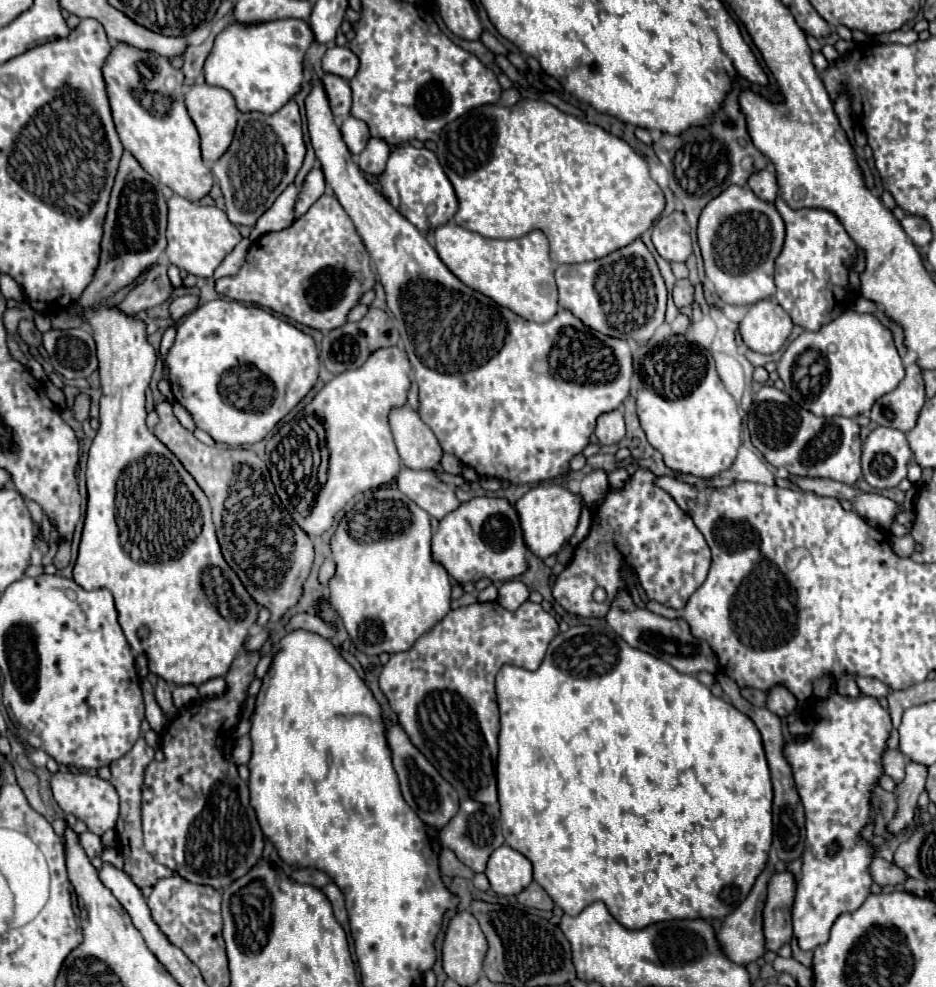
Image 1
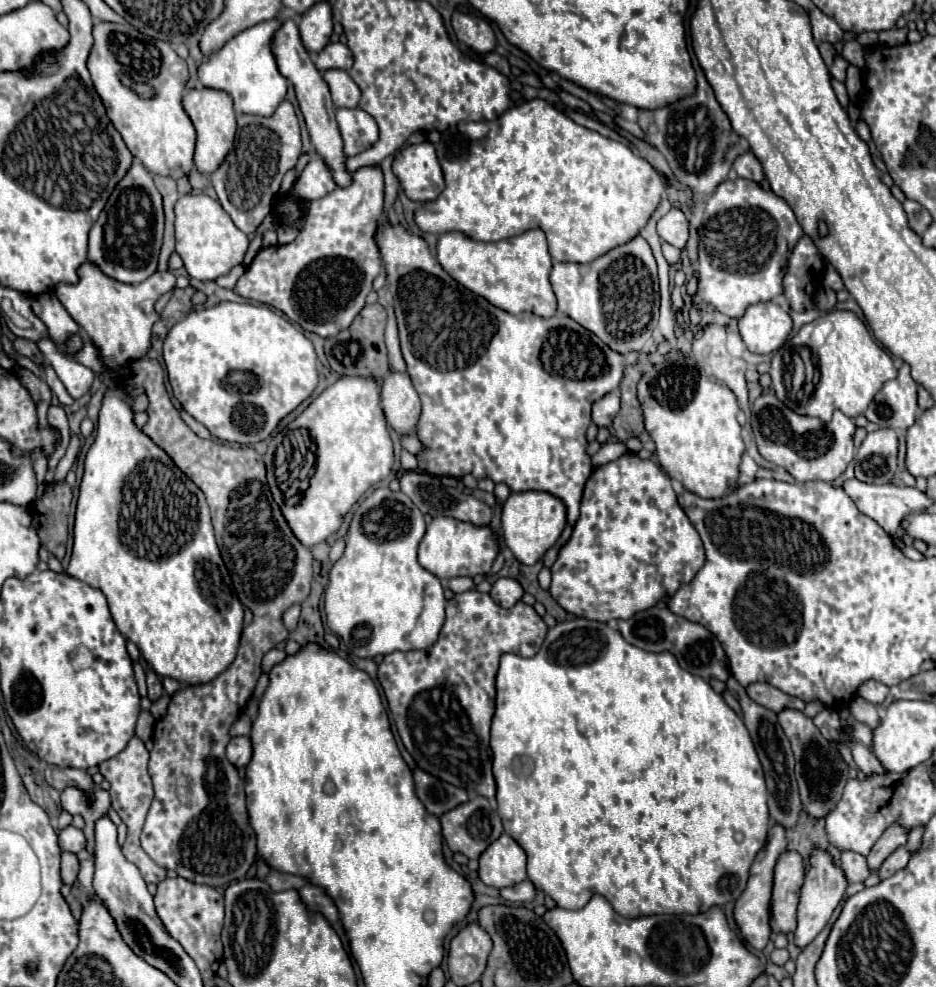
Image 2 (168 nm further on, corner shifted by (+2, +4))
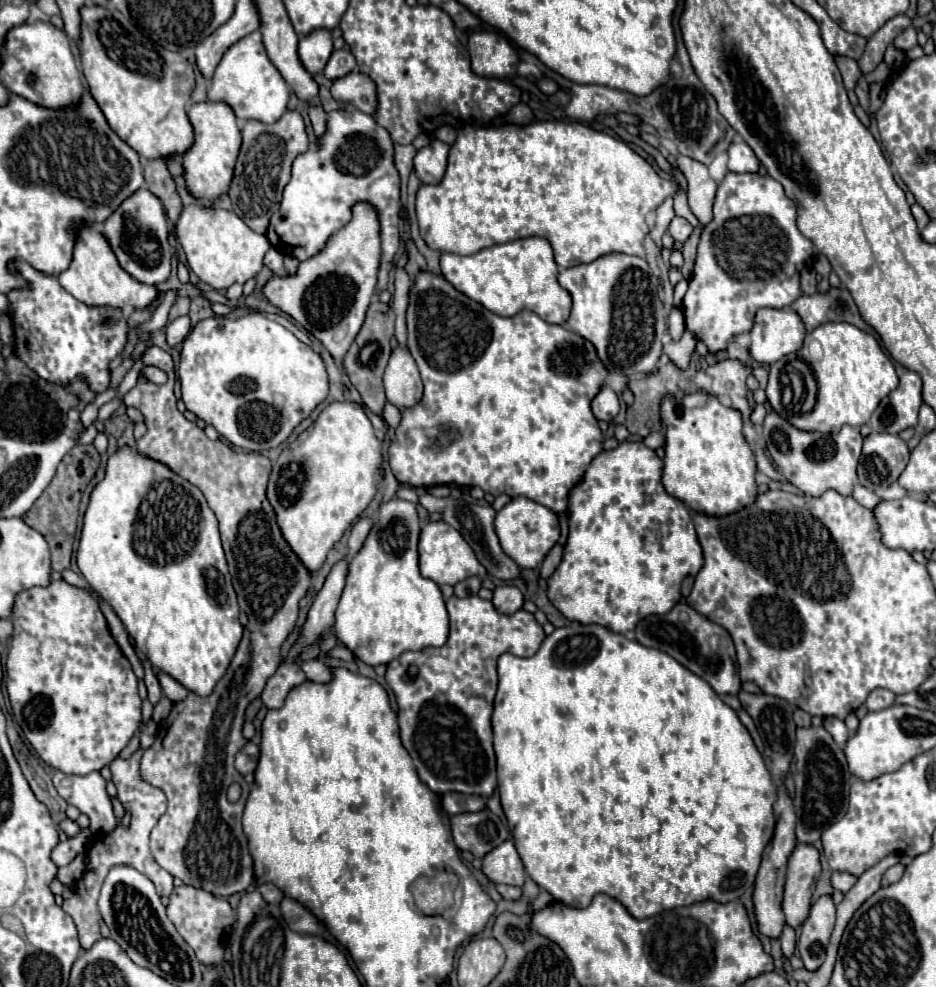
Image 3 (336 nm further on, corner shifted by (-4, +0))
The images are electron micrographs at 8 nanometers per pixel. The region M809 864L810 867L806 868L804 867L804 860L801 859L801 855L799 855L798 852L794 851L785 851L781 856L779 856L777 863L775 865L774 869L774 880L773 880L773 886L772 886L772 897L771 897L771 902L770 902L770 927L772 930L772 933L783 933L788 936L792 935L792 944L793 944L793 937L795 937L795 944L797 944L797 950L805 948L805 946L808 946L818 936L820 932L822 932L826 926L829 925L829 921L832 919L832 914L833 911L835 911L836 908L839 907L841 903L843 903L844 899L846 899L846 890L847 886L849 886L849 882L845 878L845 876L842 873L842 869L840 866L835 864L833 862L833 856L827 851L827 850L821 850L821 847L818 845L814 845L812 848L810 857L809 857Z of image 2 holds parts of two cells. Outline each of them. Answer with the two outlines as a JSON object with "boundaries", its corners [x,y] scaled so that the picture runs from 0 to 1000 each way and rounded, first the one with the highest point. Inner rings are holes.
{"boundaries":[[[[870,856],[868,859],[864,875],[865,878],[862,879],[855,901],[850,925],[853,936],[846,947],[846,956],[847,949],[849,949],[851,963],[863,958],[886,937],[890,923],[904,911],[903,904],[908,896],[901,887],[899,878],[890,873],[890,867],[884,861],[877,861],[874,856]]],[[[839,862],[832,867],[827,880],[823,914],[823,939],[825,945],[847,947],[851,940],[851,919],[855,901],[862,879],[856,866]]]]}

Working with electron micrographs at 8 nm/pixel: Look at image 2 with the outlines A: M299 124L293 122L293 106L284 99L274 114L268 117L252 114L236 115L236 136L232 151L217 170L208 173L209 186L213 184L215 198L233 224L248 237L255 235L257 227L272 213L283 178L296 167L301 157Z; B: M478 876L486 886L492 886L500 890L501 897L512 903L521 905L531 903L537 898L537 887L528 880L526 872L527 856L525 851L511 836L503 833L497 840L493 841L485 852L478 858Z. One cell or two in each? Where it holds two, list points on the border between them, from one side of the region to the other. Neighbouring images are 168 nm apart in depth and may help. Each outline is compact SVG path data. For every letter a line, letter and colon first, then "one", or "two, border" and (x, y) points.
A: one
B: two, border (527, 879), (523, 879), (515, 885), (503, 887), (500, 890)

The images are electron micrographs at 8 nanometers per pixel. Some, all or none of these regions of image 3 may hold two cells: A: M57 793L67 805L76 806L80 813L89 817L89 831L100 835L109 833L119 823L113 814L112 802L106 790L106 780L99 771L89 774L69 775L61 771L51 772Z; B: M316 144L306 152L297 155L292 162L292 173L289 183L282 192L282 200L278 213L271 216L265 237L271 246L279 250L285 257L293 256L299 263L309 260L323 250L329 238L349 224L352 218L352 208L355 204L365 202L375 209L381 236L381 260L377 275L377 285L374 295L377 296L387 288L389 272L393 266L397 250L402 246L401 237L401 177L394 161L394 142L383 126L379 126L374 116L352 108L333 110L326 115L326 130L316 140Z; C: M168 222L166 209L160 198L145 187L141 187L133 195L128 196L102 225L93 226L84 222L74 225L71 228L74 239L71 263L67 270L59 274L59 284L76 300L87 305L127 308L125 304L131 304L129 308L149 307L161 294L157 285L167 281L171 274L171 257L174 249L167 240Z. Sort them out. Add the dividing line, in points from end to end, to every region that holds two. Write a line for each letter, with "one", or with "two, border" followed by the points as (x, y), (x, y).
A: one
B: one
C: two, border (100, 225), (100, 230), (110, 244), (111, 251), (119, 265), (139, 281), (156, 287)

